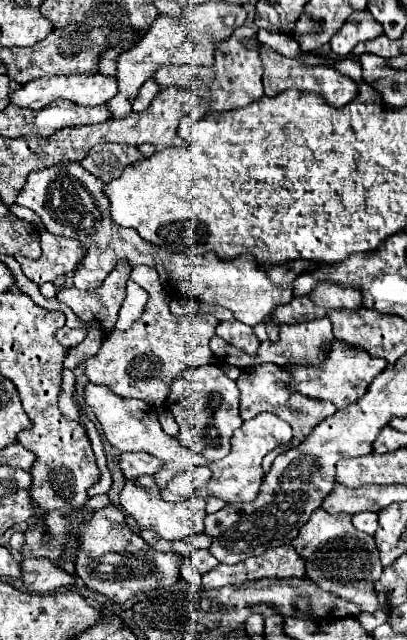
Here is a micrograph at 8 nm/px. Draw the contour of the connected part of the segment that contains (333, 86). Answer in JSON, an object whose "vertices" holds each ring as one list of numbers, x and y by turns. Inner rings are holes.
{"vertices":[[316,66,312,70,314,70,314,78,318,78,320,82,320,96,330,106,342,108,344,104,352,102,358,96,358,84,352,78,342,76,334,68,326,68,326,66]]}

